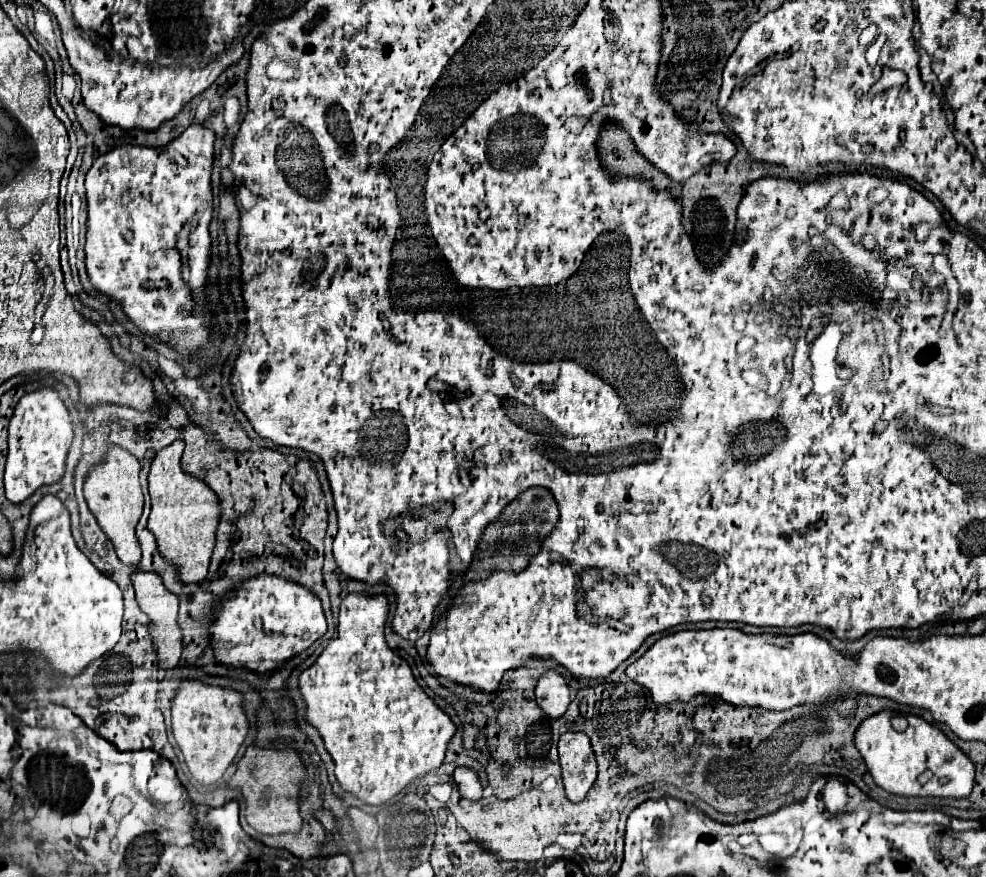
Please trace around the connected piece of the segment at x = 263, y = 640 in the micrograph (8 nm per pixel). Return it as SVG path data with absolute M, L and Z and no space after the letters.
M262 574L244 582L236 594L224 598L224 604L216 614L216 622L212 624L210 636L214 638L212 644L218 646L218 652L216 652L218 662L228 666L246 666L254 672L264 674L264 672L276 670L284 660L310 648L324 632L326 632L326 618L324 618L320 600L314 594L310 594L310 590L294 582L278 580L276 576Z

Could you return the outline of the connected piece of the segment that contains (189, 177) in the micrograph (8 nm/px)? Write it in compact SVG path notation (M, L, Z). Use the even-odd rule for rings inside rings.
M194 122L194 124L190 124L176 140L172 140L168 146L164 146L164 148L146 148L146 146L130 146L130 144L124 144L124 146L118 146L118 148L114 148L114 150L110 150L110 152L106 152L106 154L100 154L96 160L94 160L94 164L92 164L92 168L88 170L88 174L86 174L86 196L88 196L88 222L86 222L86 244L84 244L84 252L86 252L86 272L88 272L88 278L90 278L90 282L92 282L92 286L96 288L96 290L100 290L102 294L106 294L108 298L112 298L112 300L116 300L118 304L120 304L120 308L122 308L122 312L128 316L128 320L142 332L142 334L146 334L146 336L156 336L156 338L160 338L164 344L168 344L170 348L174 348L182 358L186 358L186 360L194 360L194 354L198 352L198 350L202 350L210 340L212 340L212 330L210 330L210 324L212 324L212 320L216 318L214 314L206 314L206 316L202 316L202 314L194 314L194 308L196 308L196 304L202 304L202 306L208 306L208 300L206 300L206 288L208 288L208 270L210 270L210 264L212 264L212 254L210 254L210 232L208 232L208 226L210 226L210 220L212 220L212 212L214 212L214 208L212 208L212 180L210 180L210 176L212 176L212 166L214 166L214 140L216 140L216 132L212 132L210 128L206 128L204 124L198 124L198 122ZM184 228L194 228L192 232L190 232L190 236L188 236L188 242L190 242L190 246L188 246L188 250L184 252L186 254L186 260L188 260L188 268L186 268L186 260L184 260L184 256L182 256L182 252L180 252L180 248L178 248L178 240L180 240L180 234L182 234L182 230Z

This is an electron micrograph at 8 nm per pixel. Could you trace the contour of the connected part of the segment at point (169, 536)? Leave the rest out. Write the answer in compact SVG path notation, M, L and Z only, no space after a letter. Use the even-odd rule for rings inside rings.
M182 440L174 442L174 458L172 452L162 448L152 466L150 478L150 498L152 498L152 532L158 540L158 548L170 562L176 562L180 568L182 582L202 582L208 576L210 558L214 552L214 538L222 514L220 498L196 476L182 470L182 462L178 460L178 452L184 450ZM180 462L180 466L176 466Z

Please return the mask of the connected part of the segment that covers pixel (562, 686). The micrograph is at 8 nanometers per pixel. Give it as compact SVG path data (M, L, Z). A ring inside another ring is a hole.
M546 670L536 684L536 700L546 716L558 718L570 704L570 688L560 672Z

